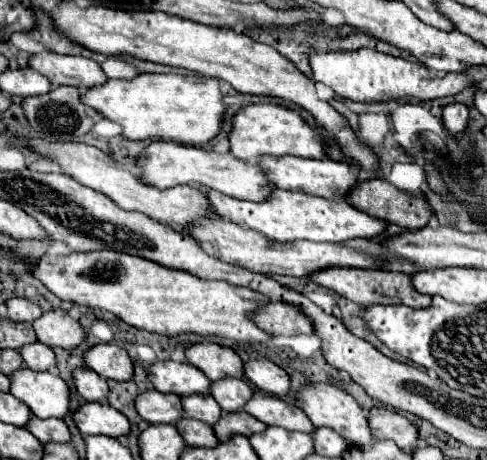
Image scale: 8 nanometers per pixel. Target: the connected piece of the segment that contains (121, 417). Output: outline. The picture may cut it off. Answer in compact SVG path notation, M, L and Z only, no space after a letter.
M83 404L75 412L75 424L83 436L127 436L131 422L125 414L111 408L109 404Z

